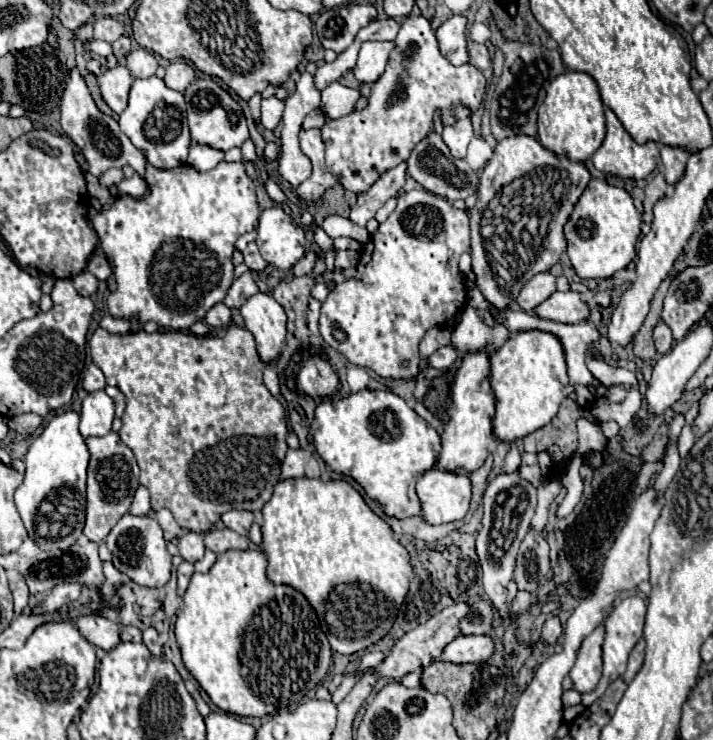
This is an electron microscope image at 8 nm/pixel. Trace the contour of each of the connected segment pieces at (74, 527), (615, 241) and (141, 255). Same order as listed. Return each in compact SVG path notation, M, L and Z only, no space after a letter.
M64 412L54 416L26 452L24 482L14 494L14 504L28 536L46 550L68 550L84 530L86 520L86 468L90 452L78 432L80 416Z
M598 178L590 180L588 188L578 198L578 202L564 226L564 236L568 242L566 254L568 254L576 274L580 278L610 278L614 272L624 270L636 256L636 240L640 236L640 224L642 224L640 214L636 212L634 204L632 204L632 196L626 190L610 186Z
M220 162L216 168L208 170L208 172L198 172L194 170L192 166L176 166L176 168L170 168L170 170L156 170L152 168L150 164L146 166L146 184L148 184L148 194L144 198L132 198L132 196L118 196L116 202L108 208L108 210L102 210L98 212L94 218L92 218L92 228L96 230L98 238L100 238L100 248L104 250L104 254L112 260L112 270L114 270L114 278L116 278L116 290L108 296L106 300L106 306L108 306L108 312L112 318L126 318L126 320L138 320L138 322L156 322L160 328L166 328L166 330L188 330L192 324L204 320L206 312L224 300L224 296L228 294L228 288L232 286L234 282L234 266L232 266L232 252L234 252L234 242L254 230L256 226L256 220L260 216L260 206L258 206L258 200L256 200L256 192L254 192L254 182L246 176L246 170L244 170L244 164L242 162L234 162L234 164L228 164L228 162Z

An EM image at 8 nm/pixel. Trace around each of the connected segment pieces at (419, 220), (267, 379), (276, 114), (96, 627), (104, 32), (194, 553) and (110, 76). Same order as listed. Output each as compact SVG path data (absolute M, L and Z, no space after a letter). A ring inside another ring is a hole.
M412 190L412 192L404 192L398 196L398 206L396 210L388 216L386 222L380 224L380 228L370 236L370 256L360 256L360 262L356 266L358 274L356 278L350 278L348 282L342 282L342 284L336 284L328 298L324 300L322 304L322 312L320 312L320 334L322 338L326 340L326 344L330 344L336 352L340 352L342 356L346 356L352 364L356 366L364 366L364 368L370 368L374 370L378 376L382 378L392 378L392 380L414 380L416 374L418 374L418 344L420 340L424 338L426 330L434 328L434 326L444 326L450 322L452 316L456 316L464 306L466 306L466 286L464 286L464 280L462 280L462 274L458 270L458 258L470 248L470 226L468 226L468 212L466 210L458 210L454 208L448 200L440 198L440 196L434 196L426 190ZM332 322L338 322L346 334L348 334L348 340L346 342L338 342L332 338ZM402 360L410 360L410 366L408 368L402 368L400 362Z
M268 364L264 370L264 384L266 388L272 392L272 396L280 396L280 386L278 386L278 376L276 376L276 368L274 364Z
M274 96L262 100L262 120L260 120L262 126L274 130L282 120L282 110L284 110L284 100L278 100Z
M86 614L86 616L80 616L76 620L76 626L80 630L80 634L94 646L110 652L114 650L114 646L120 644L120 628L118 624L110 622L108 618L104 616L98 616L98 614Z
M102 16L102 18L96 18L96 20L94 20L94 38L96 38L96 40L106 40L106 42L112 44L112 42L118 40L124 32L126 32L124 26L122 26L118 20L110 18L110 16Z
M184 532L178 540L178 550L186 562L198 562L204 556L204 536L196 532Z
M116 66L112 70L106 70L102 76L98 76L98 86L102 92L104 102L120 114L126 108L128 102L128 92L132 86L132 76L126 66Z

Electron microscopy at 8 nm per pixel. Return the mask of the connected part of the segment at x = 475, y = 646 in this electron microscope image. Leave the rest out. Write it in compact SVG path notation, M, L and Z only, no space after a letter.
M456 636L444 650L440 660L452 664L484 662L494 652L494 640L490 636Z

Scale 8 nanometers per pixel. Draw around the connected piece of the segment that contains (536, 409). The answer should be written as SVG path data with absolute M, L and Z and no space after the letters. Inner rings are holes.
M540 330L512 334L498 352L490 354L490 386L496 396L492 434L508 444L550 424L564 398L574 394L574 386L566 378L562 344L552 334Z

